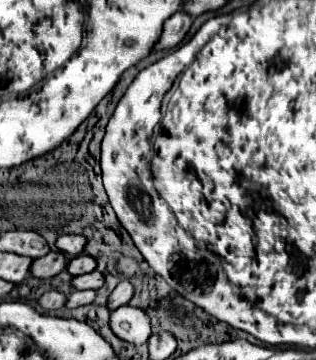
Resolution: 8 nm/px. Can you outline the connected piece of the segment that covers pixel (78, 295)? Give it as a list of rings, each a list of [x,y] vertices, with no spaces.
[[[75,291],[69,295],[69,301],[67,301],[67,307],[79,307],[79,305],[89,305],[93,303],[97,297],[97,291]]]

